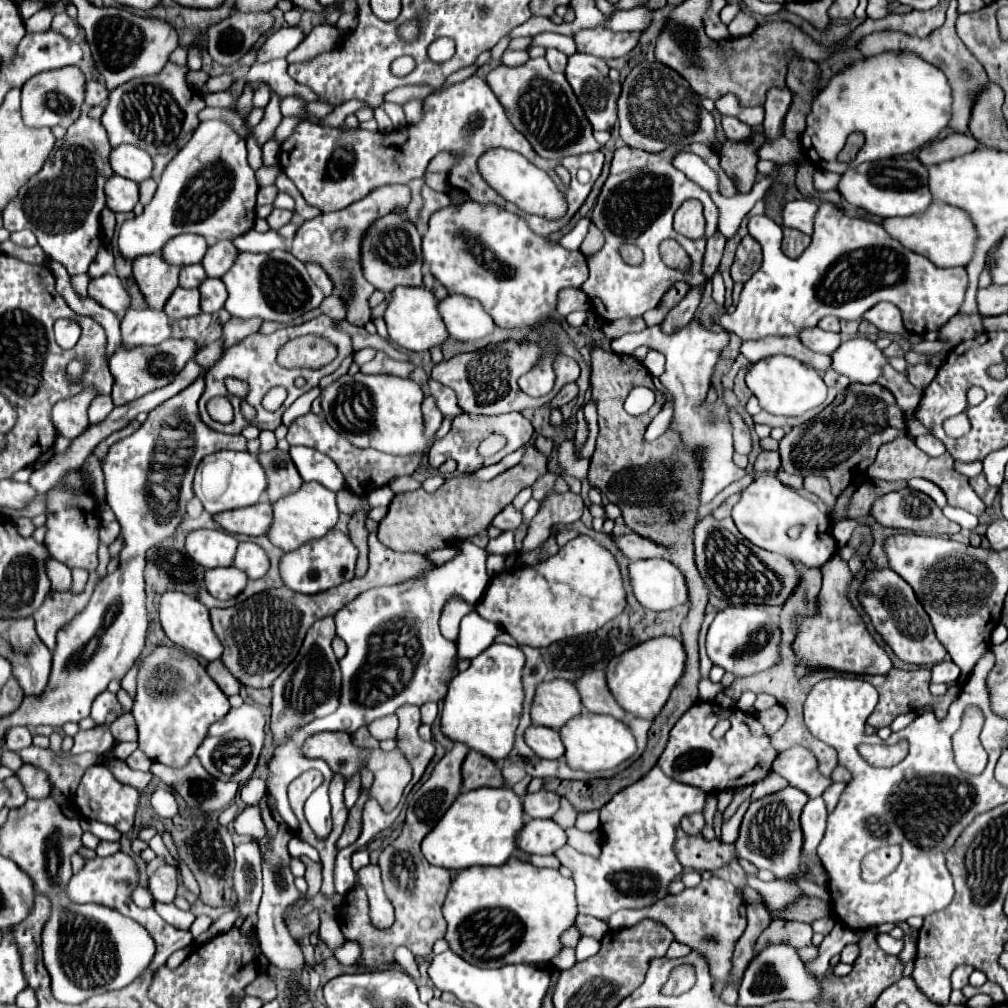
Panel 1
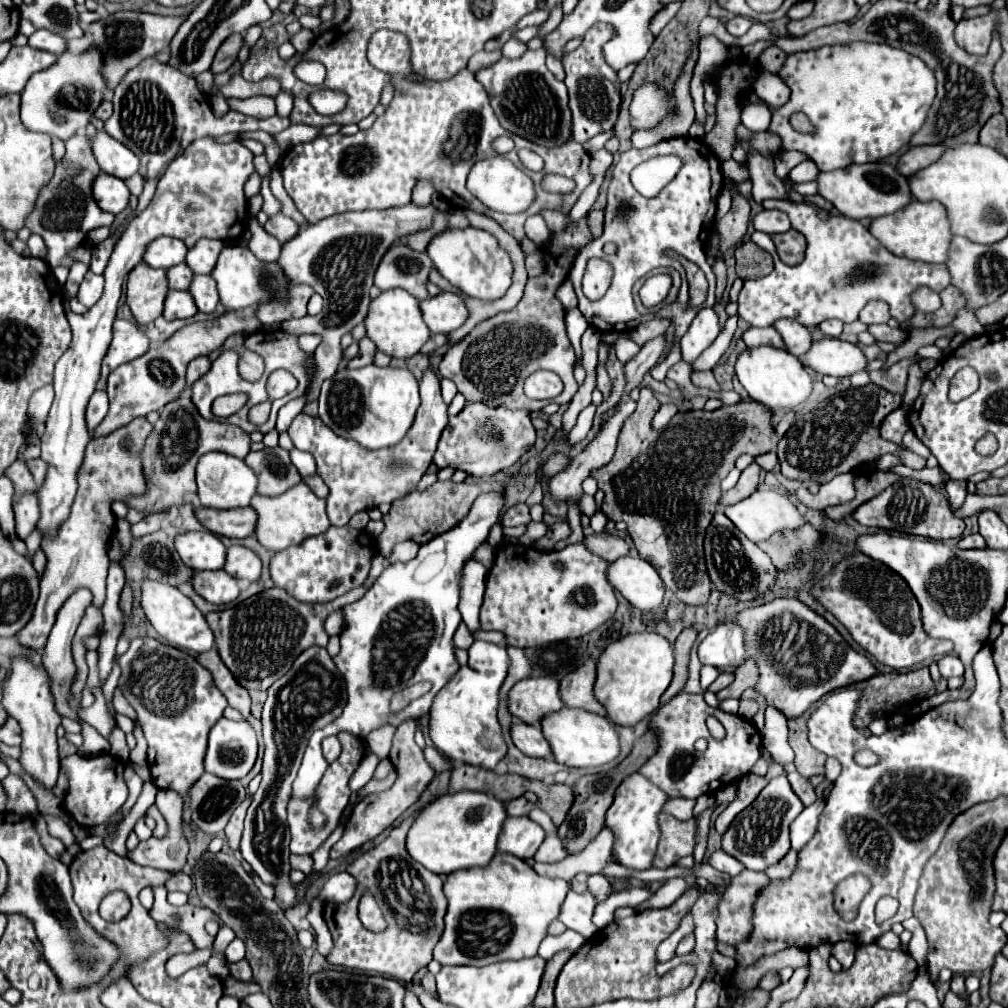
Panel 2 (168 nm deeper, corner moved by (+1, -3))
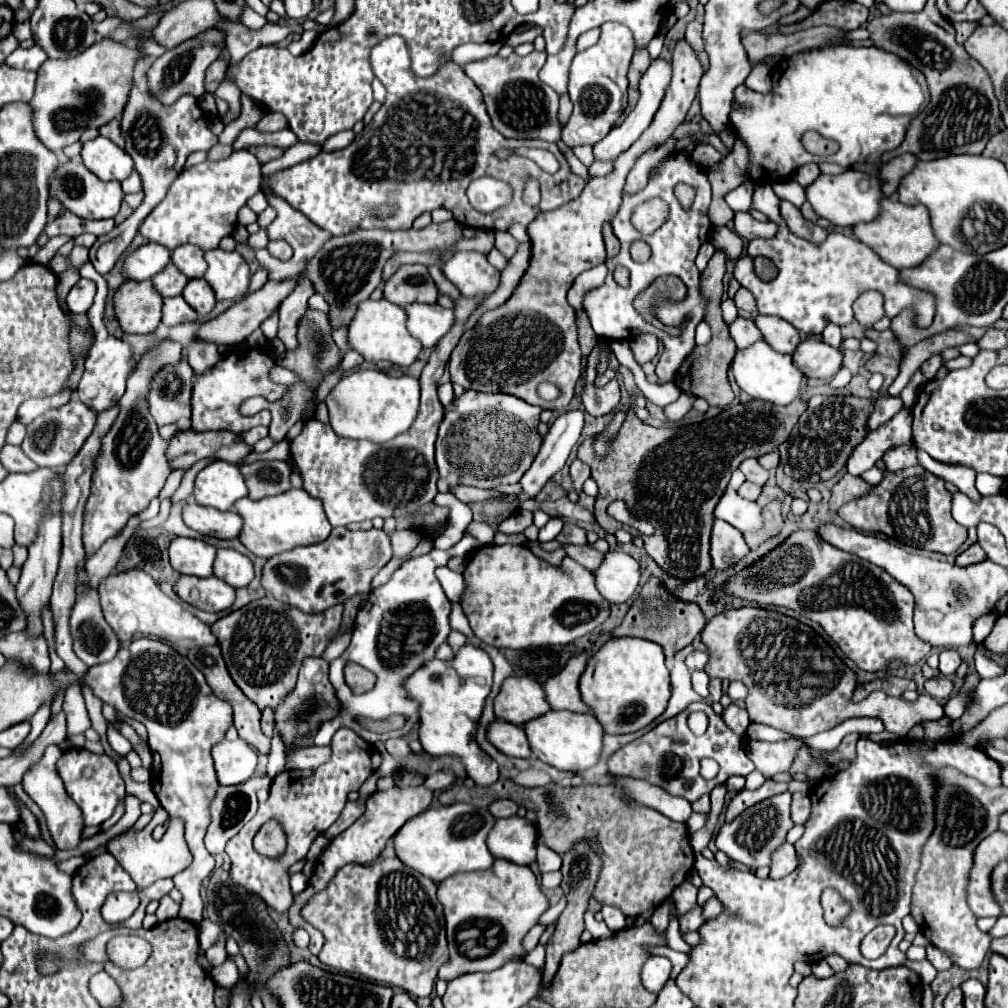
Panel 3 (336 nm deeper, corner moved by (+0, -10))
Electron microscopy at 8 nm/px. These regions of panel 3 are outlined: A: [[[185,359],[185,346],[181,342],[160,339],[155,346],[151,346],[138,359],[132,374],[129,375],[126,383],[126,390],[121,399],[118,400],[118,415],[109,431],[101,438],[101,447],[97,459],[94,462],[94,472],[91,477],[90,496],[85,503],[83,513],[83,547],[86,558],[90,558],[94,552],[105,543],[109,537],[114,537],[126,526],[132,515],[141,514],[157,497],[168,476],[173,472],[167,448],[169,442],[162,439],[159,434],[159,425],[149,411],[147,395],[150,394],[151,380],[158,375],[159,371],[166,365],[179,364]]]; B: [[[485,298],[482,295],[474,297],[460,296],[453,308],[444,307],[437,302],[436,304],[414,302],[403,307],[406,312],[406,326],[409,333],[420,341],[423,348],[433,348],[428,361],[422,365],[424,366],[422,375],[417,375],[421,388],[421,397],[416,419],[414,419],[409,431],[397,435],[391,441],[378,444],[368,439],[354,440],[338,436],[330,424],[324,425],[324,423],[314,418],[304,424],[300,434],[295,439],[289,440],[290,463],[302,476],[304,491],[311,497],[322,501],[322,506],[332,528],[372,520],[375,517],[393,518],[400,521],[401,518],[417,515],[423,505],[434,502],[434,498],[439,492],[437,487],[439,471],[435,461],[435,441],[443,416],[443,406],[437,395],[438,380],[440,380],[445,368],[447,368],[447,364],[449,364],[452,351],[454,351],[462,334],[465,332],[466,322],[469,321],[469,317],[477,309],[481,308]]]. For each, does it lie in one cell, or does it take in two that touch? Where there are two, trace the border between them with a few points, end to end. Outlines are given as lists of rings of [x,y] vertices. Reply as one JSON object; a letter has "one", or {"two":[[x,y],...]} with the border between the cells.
{"A":"one","B":{"two":[[453,308],[456,320],[432,347]]}}

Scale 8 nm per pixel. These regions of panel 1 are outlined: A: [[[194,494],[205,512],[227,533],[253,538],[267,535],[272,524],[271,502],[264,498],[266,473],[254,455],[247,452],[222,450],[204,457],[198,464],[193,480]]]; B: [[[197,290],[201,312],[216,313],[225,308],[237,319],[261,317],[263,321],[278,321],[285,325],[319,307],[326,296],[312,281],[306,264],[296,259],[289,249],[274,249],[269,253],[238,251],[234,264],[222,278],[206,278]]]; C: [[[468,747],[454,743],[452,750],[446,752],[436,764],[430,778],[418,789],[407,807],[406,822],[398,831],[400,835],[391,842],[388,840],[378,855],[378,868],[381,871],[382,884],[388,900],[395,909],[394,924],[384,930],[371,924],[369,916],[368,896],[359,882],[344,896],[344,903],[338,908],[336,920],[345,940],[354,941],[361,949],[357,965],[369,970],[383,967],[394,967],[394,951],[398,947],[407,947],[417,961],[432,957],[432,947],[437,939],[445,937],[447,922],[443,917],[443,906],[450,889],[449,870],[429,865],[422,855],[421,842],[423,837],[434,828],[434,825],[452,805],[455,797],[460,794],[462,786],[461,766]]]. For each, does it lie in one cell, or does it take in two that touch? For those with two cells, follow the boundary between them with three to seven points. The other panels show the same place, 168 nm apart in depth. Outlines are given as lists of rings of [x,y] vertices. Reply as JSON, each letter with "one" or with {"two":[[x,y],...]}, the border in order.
{"A":{"two":[[264,498],[248,506],[231,508],[212,516]]},"B":{"two":[[222,278],[221,280],[226,291],[224,307]]},"C":"one"}

